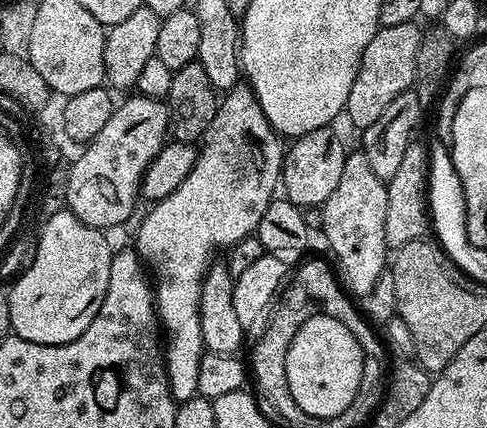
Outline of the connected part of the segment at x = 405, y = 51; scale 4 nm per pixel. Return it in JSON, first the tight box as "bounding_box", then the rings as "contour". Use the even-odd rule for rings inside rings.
{"bounding_box":[346,21,421,131],"contour":[[[416,21],[398,23],[398,27],[381,27],[377,29],[374,39],[366,43],[366,51],[362,51],[362,63],[358,67],[358,75],[354,79],[354,87],[350,87],[346,117],[352,120],[356,131],[370,127],[402,95],[413,88],[416,79],[416,56],[420,42],[421,26]]]}

